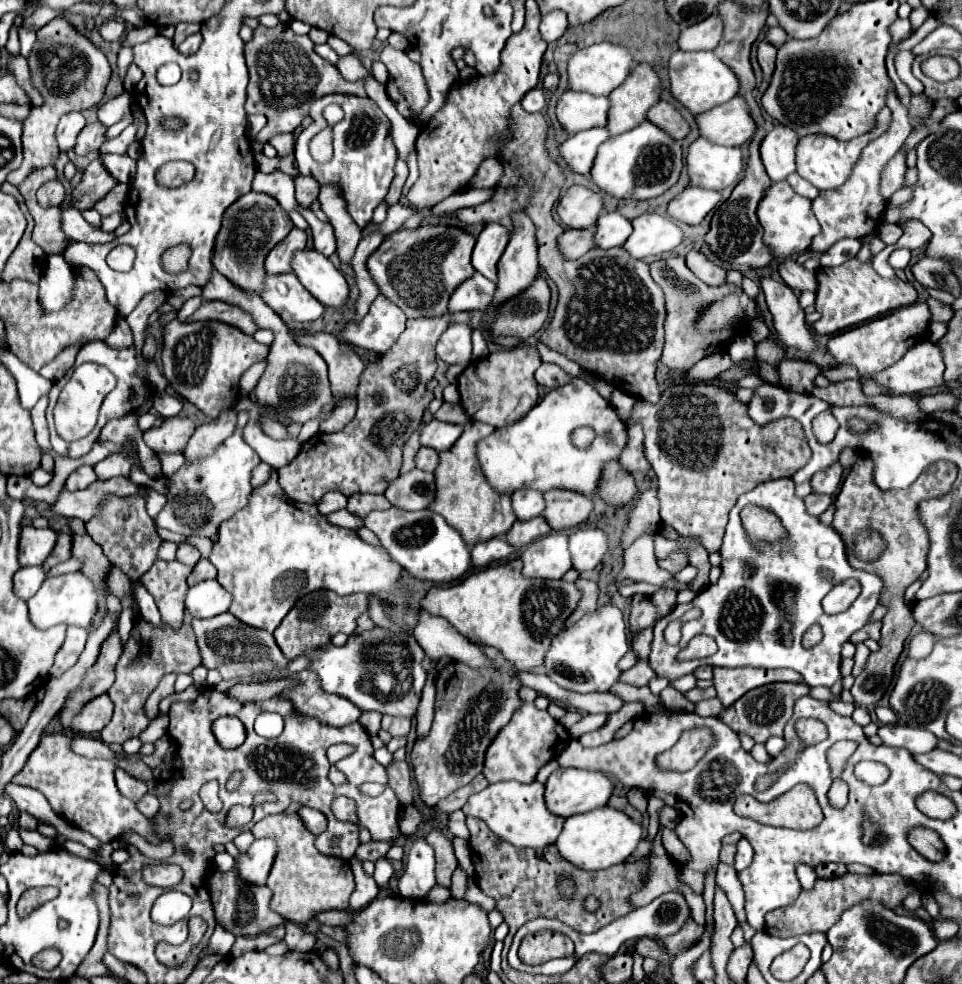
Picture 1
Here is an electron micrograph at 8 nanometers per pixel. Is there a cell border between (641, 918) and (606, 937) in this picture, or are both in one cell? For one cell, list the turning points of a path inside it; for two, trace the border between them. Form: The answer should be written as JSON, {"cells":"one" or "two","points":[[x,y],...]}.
{"cells":"one","points":[[623,934]]}

